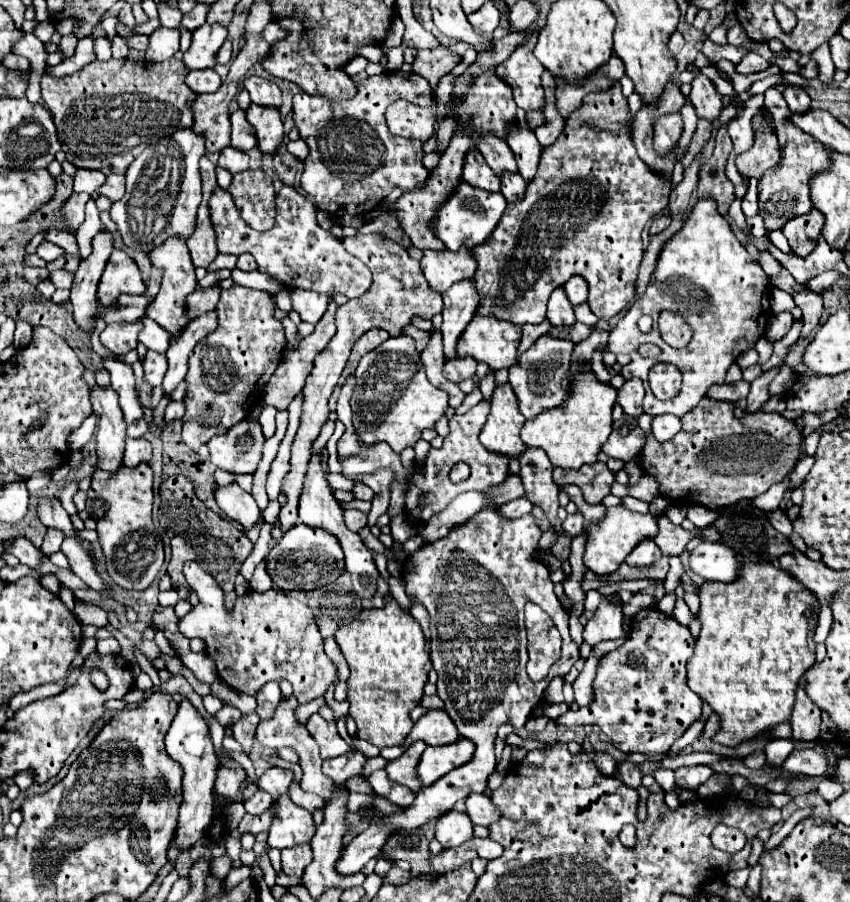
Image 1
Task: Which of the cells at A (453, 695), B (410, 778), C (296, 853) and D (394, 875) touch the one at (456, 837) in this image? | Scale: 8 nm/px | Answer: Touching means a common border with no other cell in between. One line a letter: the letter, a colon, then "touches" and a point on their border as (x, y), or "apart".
A: touches (444, 813)
B: apart
C: apart
D: apart

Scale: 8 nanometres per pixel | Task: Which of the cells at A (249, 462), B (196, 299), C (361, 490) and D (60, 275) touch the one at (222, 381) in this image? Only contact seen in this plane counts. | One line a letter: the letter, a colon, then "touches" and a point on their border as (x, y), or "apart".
A: touches (227, 430)
B: touches (217, 300)
C: apart
D: apart

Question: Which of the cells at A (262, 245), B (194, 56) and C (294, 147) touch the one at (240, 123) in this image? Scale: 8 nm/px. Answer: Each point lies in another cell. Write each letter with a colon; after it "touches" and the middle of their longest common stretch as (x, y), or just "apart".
A: apart
B: apart
C: apart

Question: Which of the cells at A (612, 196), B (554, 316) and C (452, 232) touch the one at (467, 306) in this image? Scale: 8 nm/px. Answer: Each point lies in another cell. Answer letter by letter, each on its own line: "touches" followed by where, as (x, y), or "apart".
A: touches (477, 293)
B: apart
C: apart

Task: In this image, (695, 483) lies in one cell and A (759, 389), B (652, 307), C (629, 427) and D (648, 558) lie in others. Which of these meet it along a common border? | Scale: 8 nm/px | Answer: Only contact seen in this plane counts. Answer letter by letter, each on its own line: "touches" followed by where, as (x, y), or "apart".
A: touches (752, 413)
B: touches (694, 407)
C: touches (645, 437)
D: apart

